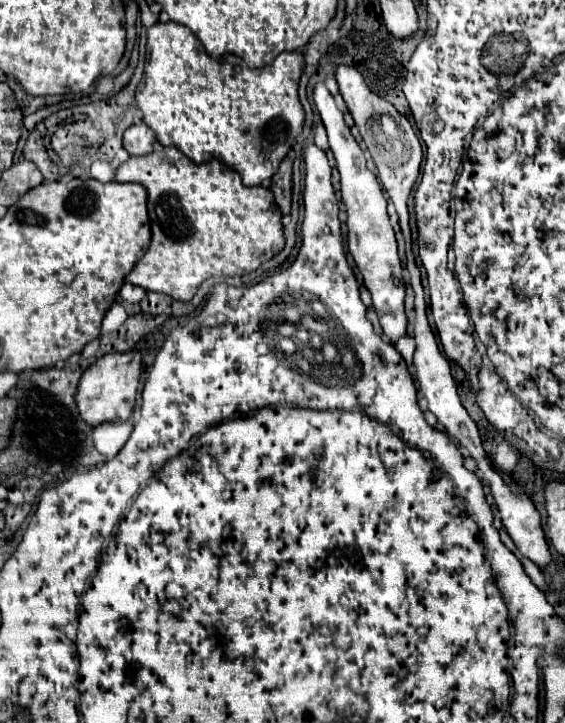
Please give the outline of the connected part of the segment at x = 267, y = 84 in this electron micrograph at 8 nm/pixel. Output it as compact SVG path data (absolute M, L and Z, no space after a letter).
M166 21L166 23L156 23L148 29L148 45L146 45L146 69L144 69L144 77L136 89L136 105L142 109L144 113L144 121L146 125L150 125L150 129L154 129L156 137L158 137L158 143L162 145L174 145L178 147L188 159L192 159L194 163L206 163L210 159L218 159L222 161L224 165L228 165L230 169L238 171L244 185L260 185L264 179L270 179L278 167L280 167L280 161L286 157L286 153L292 149L292 143L294 139L302 133L304 129L304 109L298 101L298 81L300 81L300 75L302 75L302 69L304 69L304 55L302 53L280 53L270 65L266 67L260 67L260 69L252 69L248 67L240 57L234 57L234 55L224 55L224 57L210 57L206 53L206 49L202 47L200 39L186 27L186 25L180 25L180 23L174 23L174 21Z

